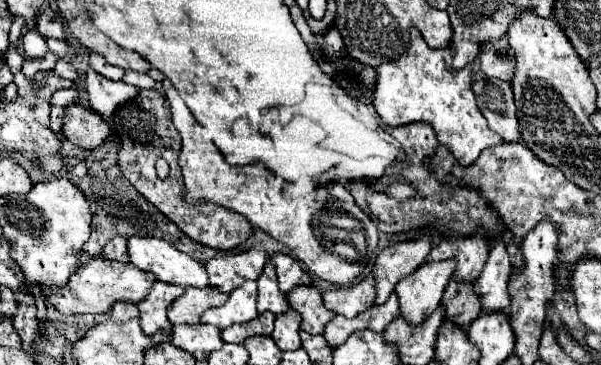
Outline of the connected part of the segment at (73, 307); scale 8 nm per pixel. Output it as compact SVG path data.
M93 258L91 264L79 266L77 272L69 278L69 282L63 288L41 288L45 298L65 316L71 314L107 314L111 312L115 302L141 302L149 288L153 286L157 278L149 276L149 272L141 272L139 268L133 268L133 264L123 264L107 258Z

